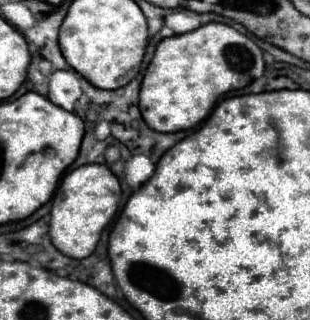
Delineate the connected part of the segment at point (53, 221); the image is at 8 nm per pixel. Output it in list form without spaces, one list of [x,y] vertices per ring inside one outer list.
[[[86,164],[62,178],[62,184],[50,208],[50,238],[52,244],[70,258],[86,258],[94,252],[102,230],[118,213],[122,190],[118,178],[104,164]]]

